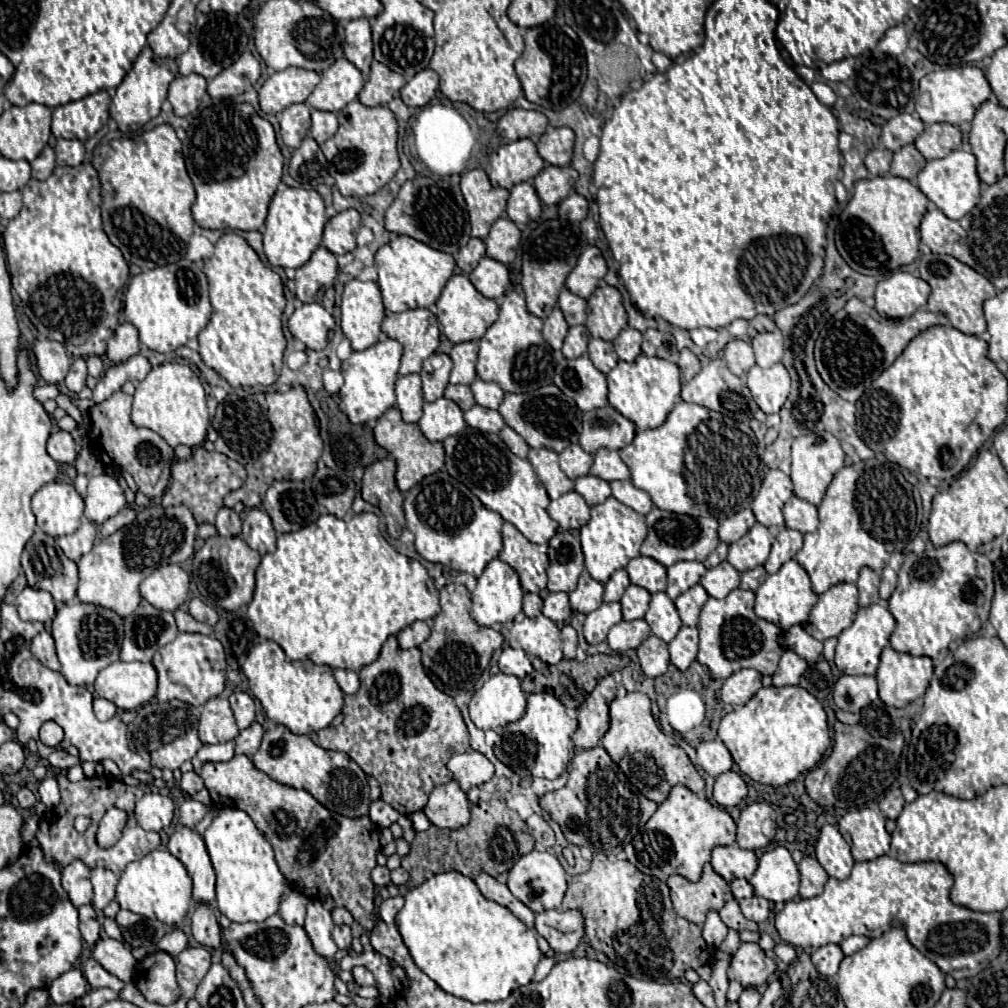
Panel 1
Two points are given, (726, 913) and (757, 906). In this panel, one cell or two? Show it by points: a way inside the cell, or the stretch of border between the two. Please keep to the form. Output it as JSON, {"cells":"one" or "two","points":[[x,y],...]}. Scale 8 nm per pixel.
{"cells":"two","points":[[738,900],[741,908],[741,913],[743,913],[743,915],[747,919],[755,921],[755,923],[758,923],[759,925]]}

